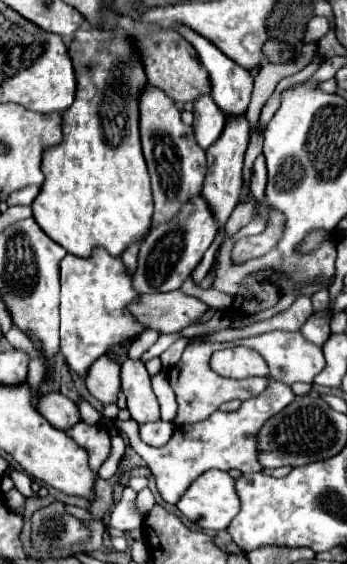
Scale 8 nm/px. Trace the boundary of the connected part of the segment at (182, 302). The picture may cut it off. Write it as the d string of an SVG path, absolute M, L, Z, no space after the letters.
M172 291L142 295L138 303L130 303L130 311L134 311L134 319L138 319L138 323L146 323L146 329L154 329L164 335L196 323L208 307L196 297Z

